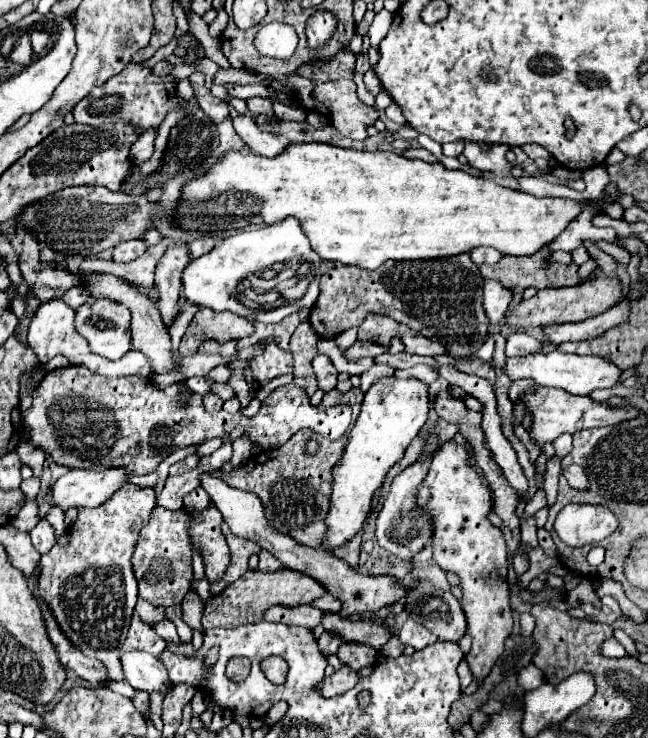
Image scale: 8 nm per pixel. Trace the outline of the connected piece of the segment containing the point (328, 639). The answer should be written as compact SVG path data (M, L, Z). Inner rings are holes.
M325 630L325 632L319 636L319 640L317 640L317 646L319 646L319 650L323 650L325 656L327 656L327 654L333 654L339 644L341 644L341 638L339 638L337 634L329 634L327 630Z

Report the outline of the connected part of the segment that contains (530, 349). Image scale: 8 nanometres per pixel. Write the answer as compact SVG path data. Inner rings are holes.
M513 332L507 336L507 348L505 354L509 358L513 356L527 356L527 354L537 354L539 350L539 340L533 338L527 332Z

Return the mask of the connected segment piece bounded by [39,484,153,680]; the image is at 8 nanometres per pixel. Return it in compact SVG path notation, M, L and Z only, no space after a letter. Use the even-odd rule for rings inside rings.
M125 484L109 504L99 508L79 508L77 522L69 532L69 546L55 544L41 556L41 596L47 600L65 636L75 642L85 656L99 658L111 680L123 680L119 652L123 632L129 630L137 602L137 582L131 566L135 542L153 510L153 488Z

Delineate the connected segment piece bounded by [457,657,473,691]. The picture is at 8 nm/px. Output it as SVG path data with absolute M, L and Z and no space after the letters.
M464 657L463 660L460 662L458 668L457 668L459 680L460 680L460 687L463 691L465 688L467 688L472 680L472 673L470 671L470 668L468 667L466 658Z

